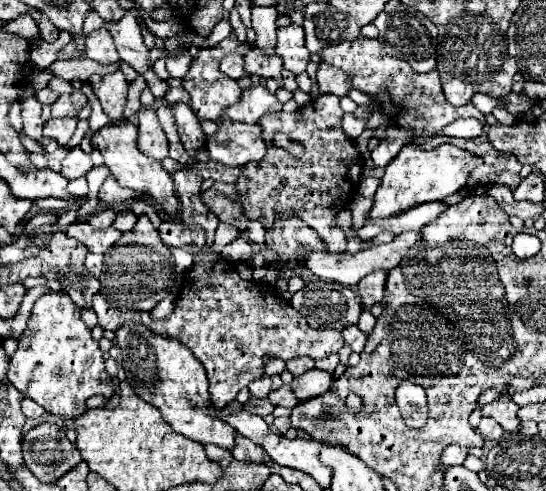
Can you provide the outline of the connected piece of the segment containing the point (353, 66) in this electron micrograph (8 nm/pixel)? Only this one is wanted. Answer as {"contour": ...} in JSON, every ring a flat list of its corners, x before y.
{"contour":[[361,36,359,40,351,40,347,44,335,44,335,48,323,48,319,56,323,62,349,72,353,86,357,90,363,90,369,96,375,96,375,100,379,102,381,110,391,120,391,124,413,132,413,136,415,134,429,136,435,130,443,130,443,126,459,118,477,118,481,120,483,126,486,124,485,114,479,112,471,102,461,108,447,104,443,90,441,90,441,80,439,80,437,70,431,70,427,74,415,72,407,62,385,56,379,40,369,40]]}

